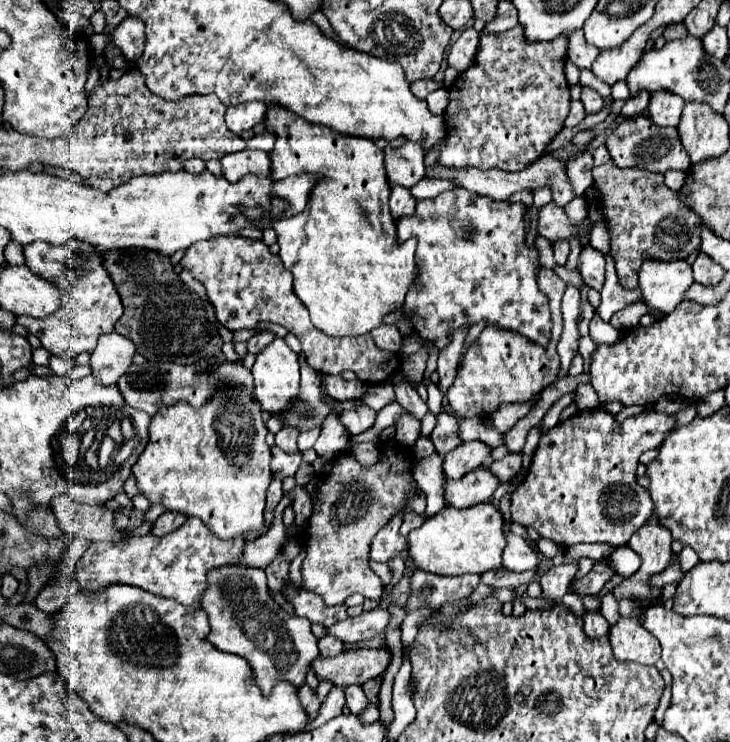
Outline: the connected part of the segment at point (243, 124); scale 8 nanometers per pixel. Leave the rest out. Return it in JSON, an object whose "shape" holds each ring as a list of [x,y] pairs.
{"shape":[[[247,102],[247,104],[231,106],[231,108],[227,108],[227,114],[225,114],[227,128],[233,134],[241,134],[241,132],[253,128],[255,124],[263,122],[267,116],[267,110],[269,110],[269,106],[263,102]]]}

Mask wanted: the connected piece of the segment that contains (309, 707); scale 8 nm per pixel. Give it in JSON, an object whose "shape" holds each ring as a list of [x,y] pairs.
{"shape":[[[303,684],[303,686],[299,688],[299,700],[301,700],[301,704],[305,706],[307,714],[311,714],[311,718],[315,718],[317,712],[319,712],[319,706],[321,706],[321,700],[319,700],[317,692],[313,692],[307,684]]]}

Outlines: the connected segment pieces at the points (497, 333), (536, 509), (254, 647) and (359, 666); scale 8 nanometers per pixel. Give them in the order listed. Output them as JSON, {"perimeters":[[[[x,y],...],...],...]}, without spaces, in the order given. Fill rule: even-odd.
{"perimeters":[[[[547,268],[539,270],[537,282],[539,282],[539,290],[547,294],[549,308],[553,314],[551,342],[541,348],[535,346],[535,342],[527,342],[527,338],[519,338],[519,334],[511,334],[511,330],[495,330],[495,326],[487,326],[463,354],[457,378],[447,390],[447,402],[451,406],[449,410],[457,412],[457,416],[483,418],[491,414],[501,402],[527,402],[535,398],[545,386],[557,380],[557,372],[559,372],[557,342],[563,330],[563,316],[559,304],[561,304],[561,286],[565,292],[565,282],[561,282],[561,278]]],[[[603,408],[579,410],[569,420],[559,422],[555,428],[541,434],[525,480],[511,494],[513,520],[525,528],[537,530],[543,538],[549,538],[563,548],[579,542],[607,542],[615,546],[627,544],[631,534],[653,516],[651,496],[647,494],[647,488],[637,484],[639,456],[645,450],[657,448],[673,430],[673,418],[655,410],[645,410],[637,416],[625,418],[623,422],[617,422],[615,414]]],[[[219,566],[209,570],[207,588],[199,598],[199,608],[209,616],[211,632],[207,640],[219,650],[243,656],[251,664],[263,694],[269,694],[279,680],[289,680],[295,682],[295,686],[301,686],[309,664],[319,656],[311,622],[307,622],[307,618],[289,616],[273,600],[261,568]]],[[[387,648],[377,650],[351,650],[333,658],[319,658],[313,668],[319,680],[331,680],[335,686],[365,684],[379,678],[391,664],[391,652]]]]}

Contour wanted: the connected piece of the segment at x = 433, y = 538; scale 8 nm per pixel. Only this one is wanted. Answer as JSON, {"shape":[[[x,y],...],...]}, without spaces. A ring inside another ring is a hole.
{"shape":[[[475,504],[465,510],[445,506],[437,516],[427,518],[423,526],[411,530],[409,554],[415,566],[443,576],[461,576],[461,574],[483,574],[503,564],[503,546],[505,546],[505,520],[501,512],[491,504]]]}

